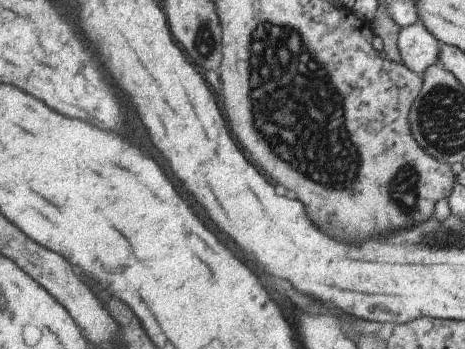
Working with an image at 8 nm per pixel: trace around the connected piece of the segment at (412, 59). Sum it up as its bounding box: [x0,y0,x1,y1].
[397,23,440,74]

